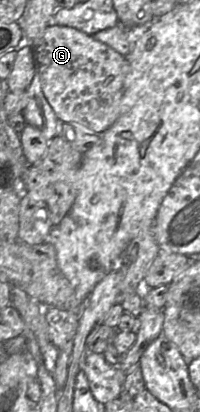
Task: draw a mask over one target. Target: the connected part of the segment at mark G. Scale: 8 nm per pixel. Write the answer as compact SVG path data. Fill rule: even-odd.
M56 24L48 25L43 34L31 42L31 47L43 94L61 122L79 124L96 134L113 125L119 115L128 73L124 56L91 35Z

